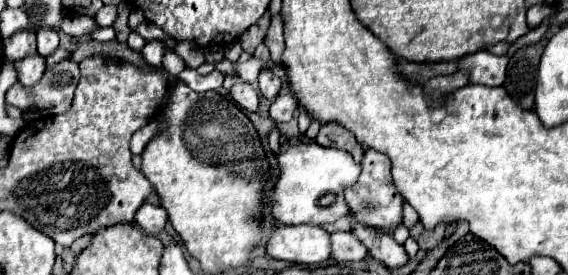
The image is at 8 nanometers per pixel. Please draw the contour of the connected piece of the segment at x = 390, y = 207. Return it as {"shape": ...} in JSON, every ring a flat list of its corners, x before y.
{"shape":[[366,149,362,159,362,173,352,189,346,189,348,207,356,219,356,223,364,223,376,229,384,229,386,233,402,223,402,197,396,191,390,177,390,161,384,153,376,149]]}

